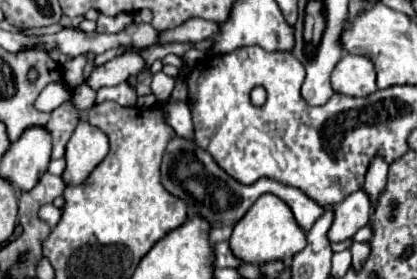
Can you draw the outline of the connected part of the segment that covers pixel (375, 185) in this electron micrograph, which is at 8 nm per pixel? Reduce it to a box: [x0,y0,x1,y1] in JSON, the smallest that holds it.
[364,157,388,203]

